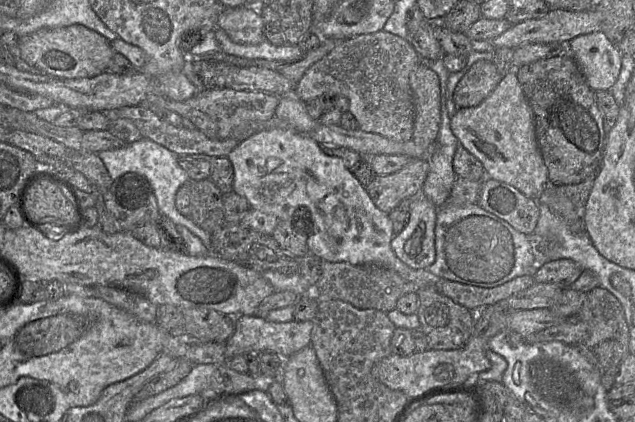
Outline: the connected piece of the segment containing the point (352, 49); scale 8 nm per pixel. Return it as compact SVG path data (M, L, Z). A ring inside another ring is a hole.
M383 30L357 35L341 41L330 53L310 66L295 85L292 95L302 102L320 96L345 96L358 129L396 142L407 142L412 139L414 128L414 103L409 78L419 63L420 56L409 40Z

